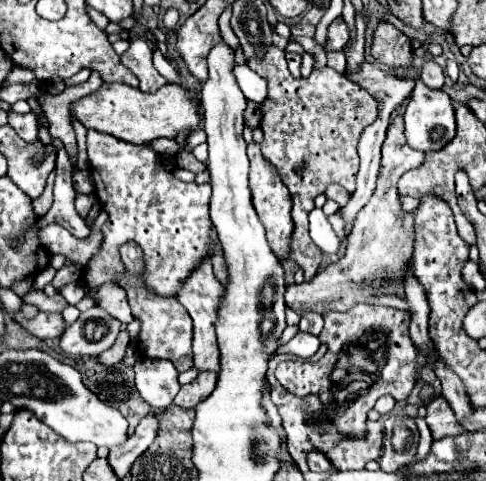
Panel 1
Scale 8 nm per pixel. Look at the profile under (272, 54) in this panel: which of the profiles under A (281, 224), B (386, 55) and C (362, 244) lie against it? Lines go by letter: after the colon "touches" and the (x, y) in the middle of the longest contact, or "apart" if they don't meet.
A: touches (288, 192)
B: apart
C: touches (315, 274)

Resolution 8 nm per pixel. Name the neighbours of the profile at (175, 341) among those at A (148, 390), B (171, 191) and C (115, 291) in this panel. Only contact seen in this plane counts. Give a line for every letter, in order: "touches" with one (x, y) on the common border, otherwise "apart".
A: touches (162, 358)
B: touches (145, 268)
C: touches (127, 298)

